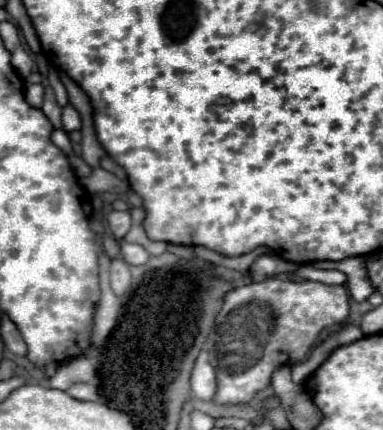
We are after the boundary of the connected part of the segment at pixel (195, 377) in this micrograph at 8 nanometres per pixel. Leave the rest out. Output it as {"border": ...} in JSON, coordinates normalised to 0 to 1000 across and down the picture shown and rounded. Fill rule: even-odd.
{"border":[[[527,814],[522,828],[507,842],[501,874],[496,874],[496,902],[507,926],[517,930],[554,930],[564,912],[564,865],[554,847],[543,842],[543,823]]]}

